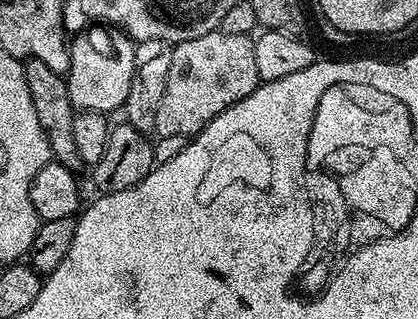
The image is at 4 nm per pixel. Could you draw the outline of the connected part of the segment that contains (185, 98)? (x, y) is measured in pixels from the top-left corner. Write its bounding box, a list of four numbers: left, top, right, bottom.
[154,32,261,138]

